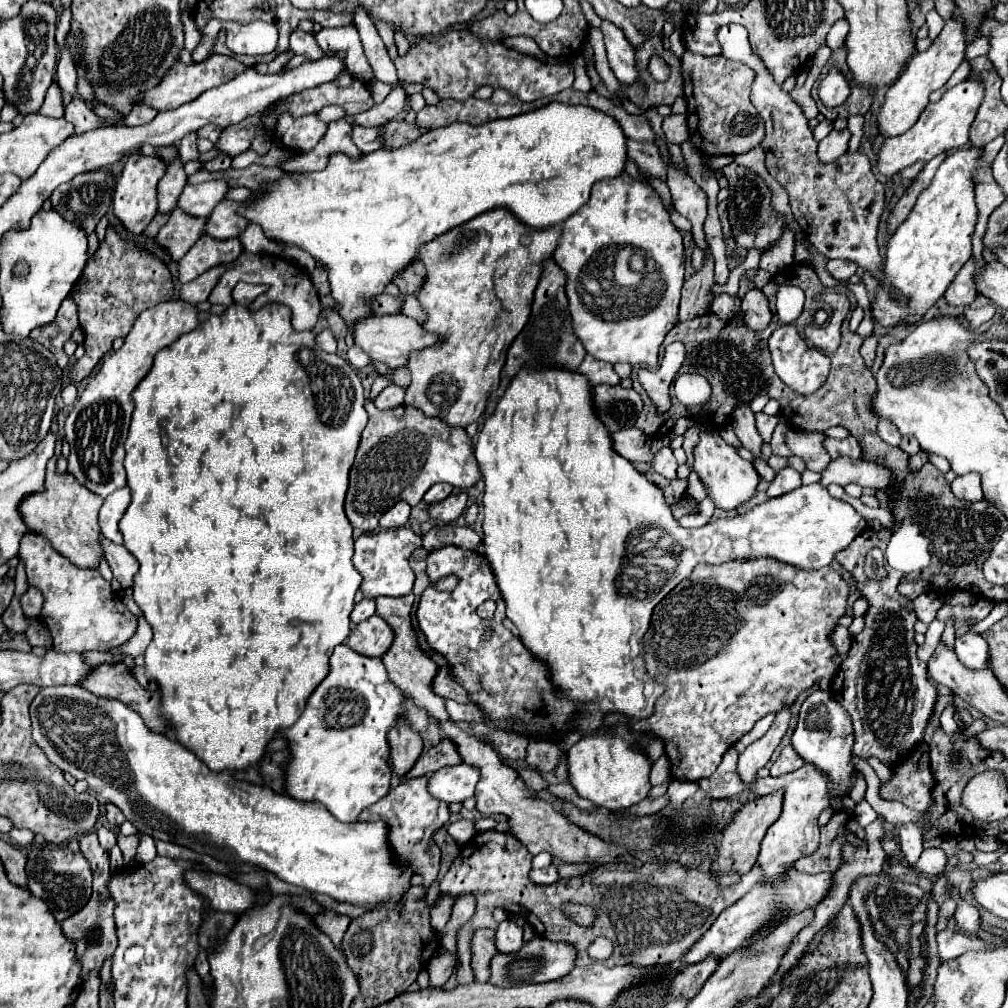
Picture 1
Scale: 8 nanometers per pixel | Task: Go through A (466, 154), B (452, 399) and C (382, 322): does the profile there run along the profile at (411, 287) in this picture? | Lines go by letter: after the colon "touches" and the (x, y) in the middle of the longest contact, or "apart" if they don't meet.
A: touches (402, 270)
B: touches (424, 278)
C: apart

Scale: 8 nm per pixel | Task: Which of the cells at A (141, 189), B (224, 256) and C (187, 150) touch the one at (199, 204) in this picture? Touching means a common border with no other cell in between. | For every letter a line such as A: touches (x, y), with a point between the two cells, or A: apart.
A: apart
B: apart
C: apart

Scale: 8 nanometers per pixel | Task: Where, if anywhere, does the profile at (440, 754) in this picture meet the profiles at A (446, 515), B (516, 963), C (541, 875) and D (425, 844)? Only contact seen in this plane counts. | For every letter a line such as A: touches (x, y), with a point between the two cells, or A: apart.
A: apart
B: apart
C: apart
D: touches (415, 777)

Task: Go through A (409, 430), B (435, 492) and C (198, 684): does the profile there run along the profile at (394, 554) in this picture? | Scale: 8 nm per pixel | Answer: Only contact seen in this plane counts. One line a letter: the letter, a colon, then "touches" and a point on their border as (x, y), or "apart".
A: touches (371, 531)
B: apart
C: touches (355, 567)

